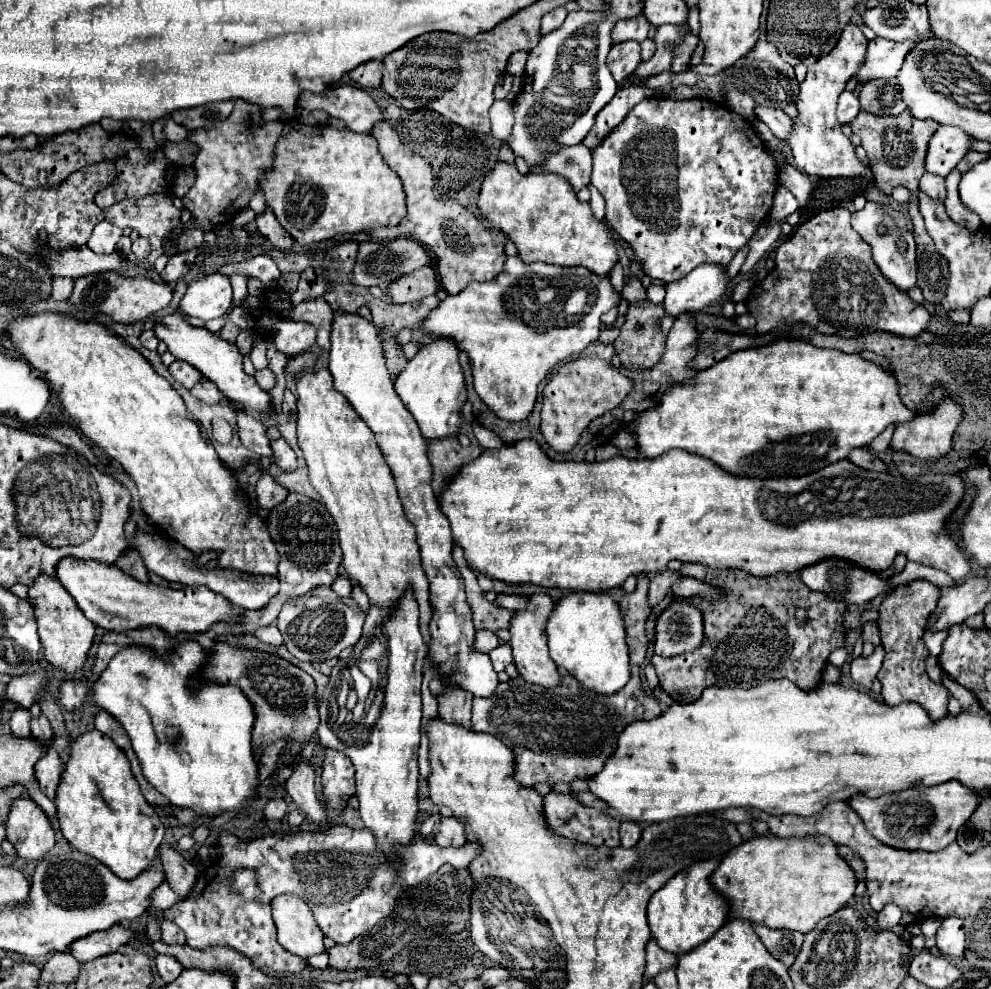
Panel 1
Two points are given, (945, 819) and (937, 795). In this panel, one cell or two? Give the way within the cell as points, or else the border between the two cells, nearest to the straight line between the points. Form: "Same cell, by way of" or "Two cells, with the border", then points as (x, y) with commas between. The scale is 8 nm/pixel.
Same cell, by way of (939, 808)

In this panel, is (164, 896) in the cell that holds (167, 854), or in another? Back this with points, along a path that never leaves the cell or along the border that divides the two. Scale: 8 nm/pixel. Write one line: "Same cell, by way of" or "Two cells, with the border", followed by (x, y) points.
Two cells, with the border (167, 881), (167, 883), (172, 887), (172, 890), (174, 890), (174, 892), (177, 892), (180, 896), (185, 897)

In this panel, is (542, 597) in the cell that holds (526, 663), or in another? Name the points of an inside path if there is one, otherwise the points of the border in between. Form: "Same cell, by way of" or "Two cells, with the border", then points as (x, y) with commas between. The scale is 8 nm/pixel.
Same cell, by way of (534, 630)

